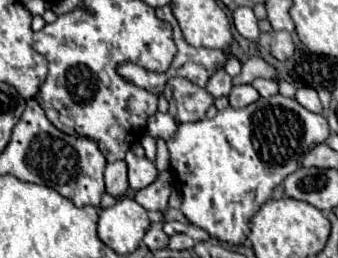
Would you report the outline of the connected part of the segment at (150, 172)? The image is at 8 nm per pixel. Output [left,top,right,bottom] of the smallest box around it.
[126,151,158,191]

